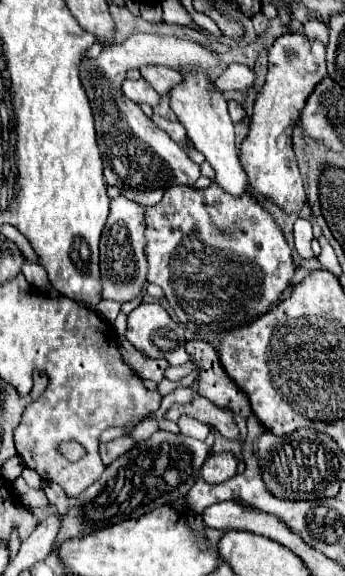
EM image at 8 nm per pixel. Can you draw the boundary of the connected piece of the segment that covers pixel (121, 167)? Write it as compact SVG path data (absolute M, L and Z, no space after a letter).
M132 34L120 44L114 42L104 46L98 58L84 56L80 62L80 80L88 94L96 120L98 148L104 160L104 178L108 184L118 186L128 200L148 208L158 204L158 196L164 194L168 182L178 184L178 176L182 176L182 180L196 182L196 178L200 176L200 166L194 164L164 130L160 130L148 116L144 116L140 106L128 102L122 94L126 70L140 68L144 64L160 64L174 70L212 70L220 66L220 60L216 54L190 40L154 34Z

